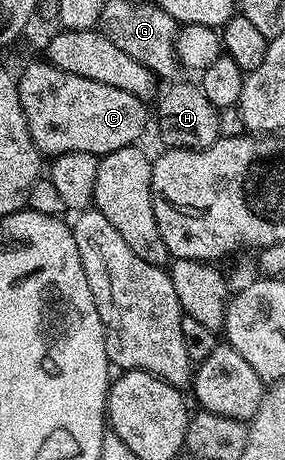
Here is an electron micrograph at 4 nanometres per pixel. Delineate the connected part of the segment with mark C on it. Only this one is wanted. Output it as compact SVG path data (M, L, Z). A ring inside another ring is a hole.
M48 62L42 64L29 64L17 76L17 89L19 90L19 102L23 106L23 114L27 118L27 130L31 134L31 138L35 142L35 146L41 152L42 157L52 158L62 156L68 152L82 152L83 154L91 154L98 158L111 154L115 150L123 150L124 148L136 145L137 140L145 132L145 123L150 123L151 112L147 107L146 101L141 100L135 94L129 94L127 90L121 90L119 86L107 86L107 82L95 82L91 78L79 78L79 74L67 74L63 70L59 70L55 65Z

